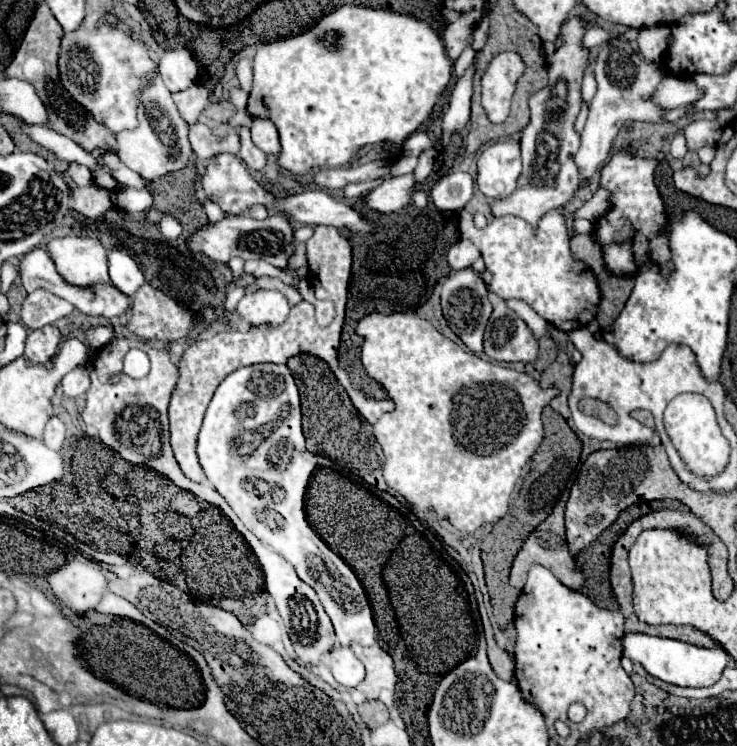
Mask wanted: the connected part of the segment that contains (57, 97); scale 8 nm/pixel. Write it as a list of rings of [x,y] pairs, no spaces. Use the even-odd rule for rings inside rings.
[[[45,2],[39,4],[23,40],[21,46],[13,58],[13,62],[5,68],[3,76],[5,78],[19,78],[29,82],[35,90],[37,96],[41,98],[41,102],[47,108],[47,116],[49,122],[47,126],[67,138],[71,138],[73,142],[77,142],[85,152],[93,152],[93,150],[103,150],[103,152],[117,152],[117,140],[115,134],[111,130],[107,130],[105,126],[99,126],[99,122],[95,122],[91,118],[91,114],[87,114],[87,110],[83,110],[83,106],[79,106],[77,102],[71,100],[71,96],[67,94],[67,90],[63,90],[61,82],[59,82],[59,70],[57,70],[57,56],[59,56],[59,44],[63,38],[63,28],[59,26],[59,22],[55,20],[55,16],[51,14],[49,6]]]

